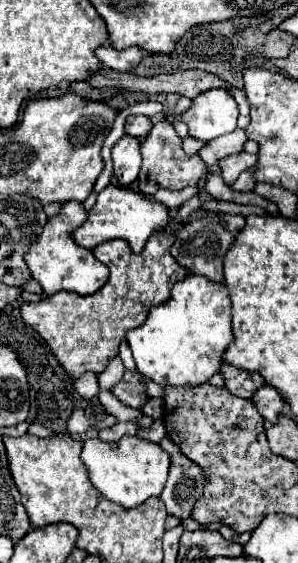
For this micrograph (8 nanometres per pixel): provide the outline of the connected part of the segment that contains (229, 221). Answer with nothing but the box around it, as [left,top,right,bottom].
[217,214,245,232]

